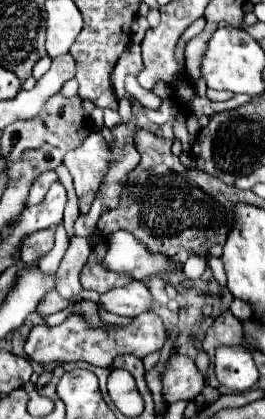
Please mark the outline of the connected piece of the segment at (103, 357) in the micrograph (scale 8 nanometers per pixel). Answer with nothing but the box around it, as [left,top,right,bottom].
[25,312,167,368]

